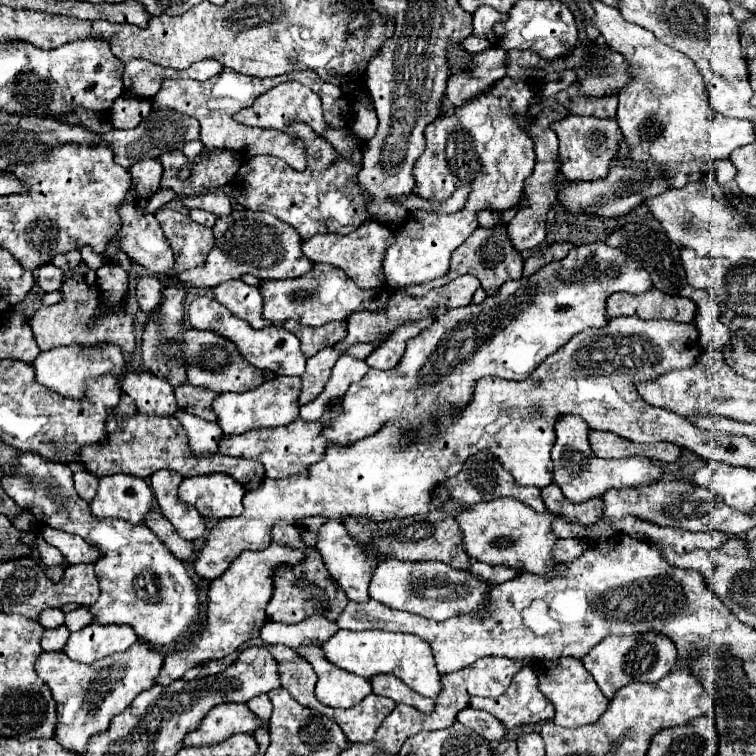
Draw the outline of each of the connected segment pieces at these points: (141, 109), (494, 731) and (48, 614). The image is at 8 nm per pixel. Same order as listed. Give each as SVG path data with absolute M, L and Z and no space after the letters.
M132 94L118 96L116 104L112 104L112 122L114 128L136 128L150 112L152 104L148 98L138 98Z
M464 708L462 712L458 712L456 718L460 724L472 728L474 732L478 732L482 738L486 738L488 742L500 742L504 738L504 726L488 712L484 710L476 710L476 708Z
M48 608L48 610L44 610L38 618L36 618L36 622L40 624L40 626L44 626L44 628L58 628L58 626L62 626L64 624L64 612L62 610L56 610L56 608Z

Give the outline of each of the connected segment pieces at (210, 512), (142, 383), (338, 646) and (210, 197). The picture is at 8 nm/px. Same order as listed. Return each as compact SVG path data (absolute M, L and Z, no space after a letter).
M202 474L184 478L178 488L178 498L194 506L204 518L230 518L242 514L244 486L228 474Z
M126 372L120 378L122 392L128 394L140 414L174 416L180 408L174 398L174 388L150 372Z
M338 630L328 640L328 644L322 646L322 650L332 664L340 666L346 672L358 674L362 678L370 678L376 674L394 674L414 692L428 698L436 698L442 690L440 674L436 670L430 644L414 634L400 634L400 632L394 634L384 630L364 630L364 632Z
M222 190L206 192L206 194L200 194L200 196L186 196L186 198L182 198L182 204L184 204L186 210L200 208L200 210L214 212L216 216L228 216L228 212L232 212L230 198Z

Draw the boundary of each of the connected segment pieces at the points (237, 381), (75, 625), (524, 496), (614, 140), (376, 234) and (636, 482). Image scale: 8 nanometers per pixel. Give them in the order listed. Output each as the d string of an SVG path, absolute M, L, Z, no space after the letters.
M190 328L182 332L178 340L182 344L184 354L188 356L188 382L192 386L208 386L224 394L224 392L246 392L264 382L264 370L252 366L246 358L242 358L238 348L230 340L214 332L202 332L202 330Z
M80 606L80 608L76 608L76 610L66 614L66 628L70 632L76 632L76 630L88 626L90 622L92 622L92 612L88 612L88 608Z
M486 452L472 456L472 458L464 464L462 472L460 472L458 476L450 478L444 486L448 488L448 492L452 494L454 500L458 500L458 502L462 502L462 504L470 504L470 506L472 506L472 504L478 504L478 502L490 502L490 500L496 500L496 498L512 496L512 498L520 500L522 504L530 506L530 508L536 510L536 512L544 512L544 510L546 510L546 506L544 506L544 502L542 502L542 498L540 498L540 488L524 488L524 486L518 486L518 484L514 482L514 478L500 466L500 462L498 462L492 454L488 456Z
M568 114L562 120L552 122L552 130L560 140L560 162L562 162L562 176L566 180L598 180L606 178L610 160L618 154L622 132L616 120L600 120L592 116L572 116Z
M362 224L356 232L352 234L316 234L314 238L306 240L302 244L302 250L306 258L310 258L314 264L330 264L346 272L362 290L372 290L372 288L382 288L384 286L384 270L382 270L382 260L384 260L384 250L392 246L392 240L396 240L396 234L390 228L384 228L384 224Z
M560 416L554 424L556 444L552 448L554 460L554 482L562 488L564 496L572 502L584 502L594 496L602 496L608 488L624 488L624 486L646 486L660 480L662 472L658 466L648 462L646 458L622 458L622 460L602 460L598 458L588 444L590 428L578 416Z

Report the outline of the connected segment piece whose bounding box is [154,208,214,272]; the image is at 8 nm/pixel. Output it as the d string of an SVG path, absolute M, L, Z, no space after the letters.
M168 208L156 210L154 216L160 222L174 250L174 258L176 258L174 272L184 272L196 266L204 266L204 260L214 244L212 230L196 222L184 224L184 214Z

